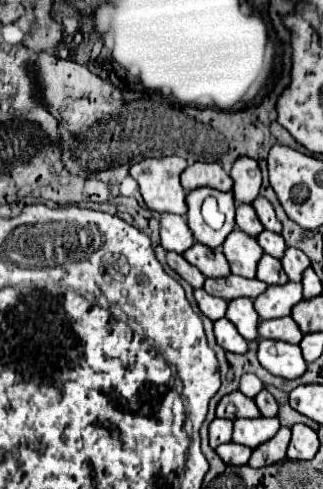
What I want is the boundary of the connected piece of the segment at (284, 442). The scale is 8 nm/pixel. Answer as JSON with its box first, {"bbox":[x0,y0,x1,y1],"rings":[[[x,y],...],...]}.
{"bbox":[248,427,290,467],"rings":[[[280,427],[278,433],[270,441],[264,441],[262,445],[258,445],[252,451],[248,465],[250,467],[264,467],[264,465],[270,465],[270,463],[284,459],[288,443],[290,443],[290,427]]]}

